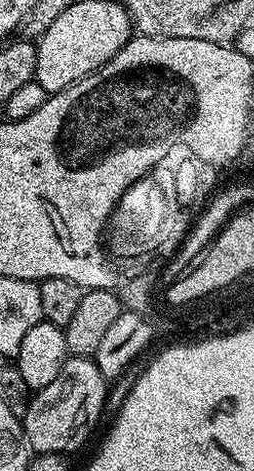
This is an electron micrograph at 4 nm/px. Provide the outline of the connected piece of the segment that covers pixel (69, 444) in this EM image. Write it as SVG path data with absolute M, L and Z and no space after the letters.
M69 356L62 363L62 371L46 387L35 390L31 394L32 402L28 410L22 413L24 439L33 454L72 452L87 439L100 417L104 413L110 390L109 382L98 371L92 357Z

